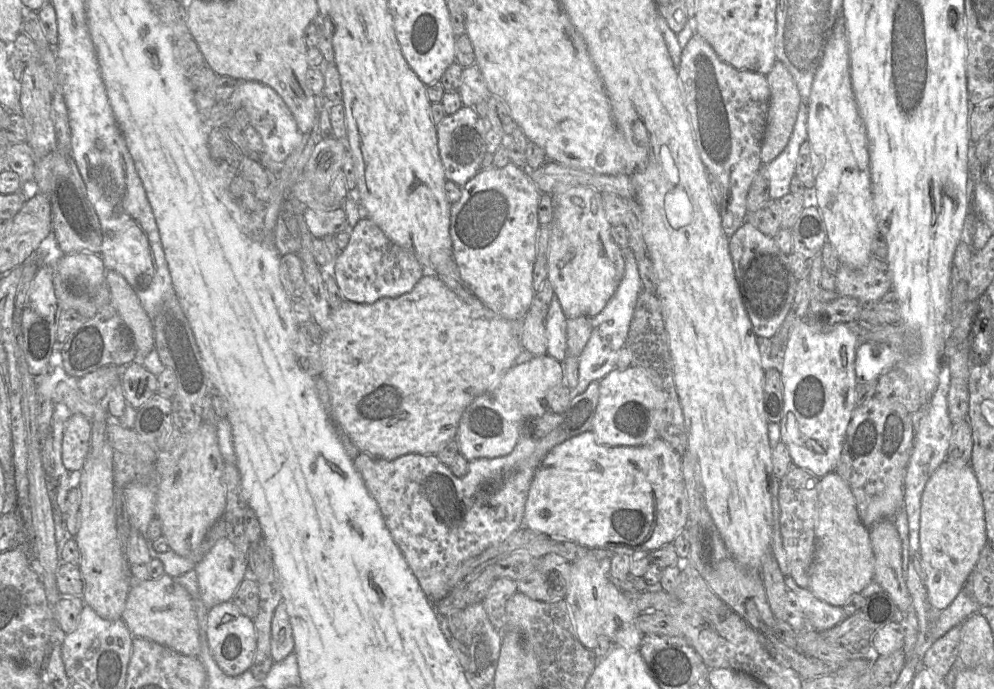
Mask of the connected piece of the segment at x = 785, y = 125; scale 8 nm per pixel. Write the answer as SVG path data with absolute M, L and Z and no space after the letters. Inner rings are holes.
M776 60L766 79L770 100L761 149L762 165L773 161L788 144L802 102L795 80L782 62Z

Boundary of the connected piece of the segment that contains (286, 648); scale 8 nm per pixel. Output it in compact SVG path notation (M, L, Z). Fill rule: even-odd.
M281 601L271 621L271 655L274 662L285 659L294 650L294 638L286 605Z

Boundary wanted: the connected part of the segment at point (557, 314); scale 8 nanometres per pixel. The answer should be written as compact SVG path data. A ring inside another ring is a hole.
M554 294L545 317L547 355L550 355L561 363L567 356L567 320L568 318L566 318L562 310L558 297Z

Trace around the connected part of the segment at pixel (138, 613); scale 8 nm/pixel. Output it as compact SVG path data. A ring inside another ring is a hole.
M166 573L158 579L131 585L121 619L135 638L147 638L187 656L197 657L200 652L199 627L191 597Z

